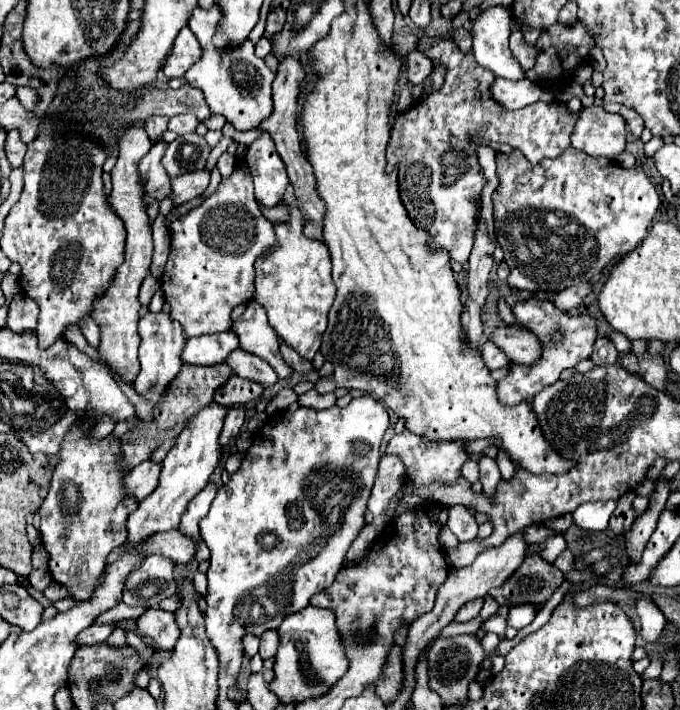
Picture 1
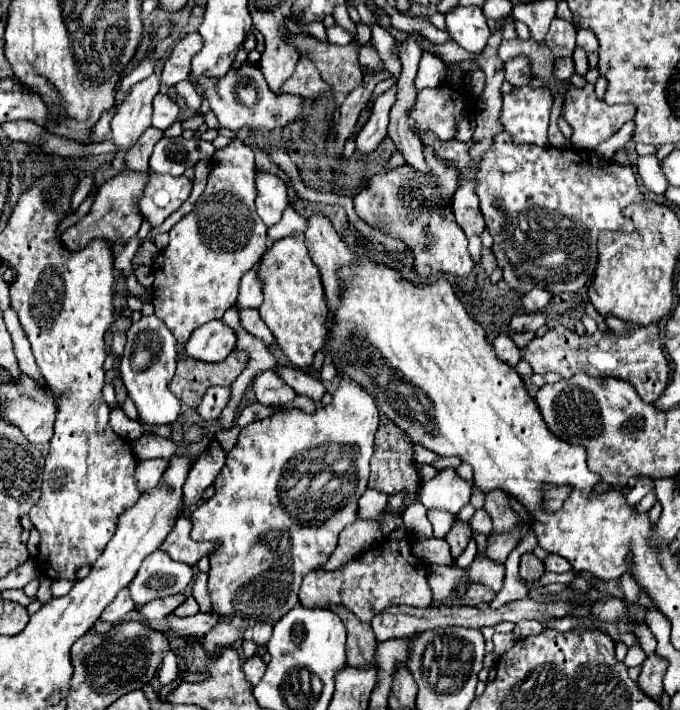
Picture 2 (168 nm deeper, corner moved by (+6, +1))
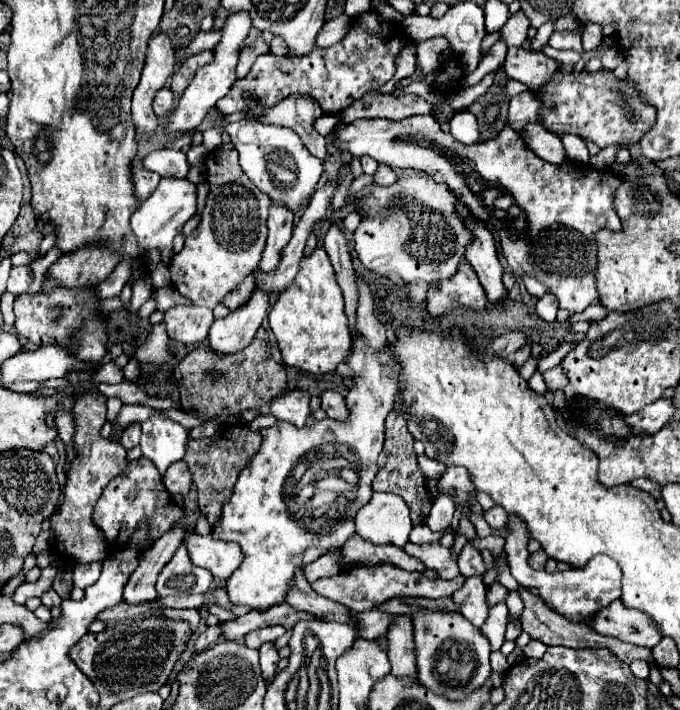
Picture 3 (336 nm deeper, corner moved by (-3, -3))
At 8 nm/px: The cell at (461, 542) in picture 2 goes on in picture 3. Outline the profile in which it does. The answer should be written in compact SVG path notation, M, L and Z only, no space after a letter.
M466 543L464 549L460 551L460 555L458 555L458 567L460 567L460 573L464 577L484 575L486 573L486 567L482 563L482 555L480 555L480 551L472 543Z

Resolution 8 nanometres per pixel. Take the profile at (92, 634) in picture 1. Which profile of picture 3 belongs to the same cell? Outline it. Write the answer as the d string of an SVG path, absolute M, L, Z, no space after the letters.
M186 515L170 531L166 531L160 539L156 539L156 543L140 559L138 569L132 573L128 585L124 587L124 601L128 605L138 605L158 597L154 589L156 577L160 569L176 553L176 549L182 545L184 535L186 535Z

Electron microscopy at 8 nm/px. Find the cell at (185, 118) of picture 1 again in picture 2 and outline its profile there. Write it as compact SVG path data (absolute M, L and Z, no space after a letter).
M157 93L155 101L153 101L153 127L165 131L167 127L173 125L177 115L179 115L177 103L169 95Z

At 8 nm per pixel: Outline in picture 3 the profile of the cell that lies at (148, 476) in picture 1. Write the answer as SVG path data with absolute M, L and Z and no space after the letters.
M176 461L174 465L170 465L162 477L162 483L170 495L176 495L176 493L186 495L192 485L192 475L188 473L188 467L184 465L184 461Z

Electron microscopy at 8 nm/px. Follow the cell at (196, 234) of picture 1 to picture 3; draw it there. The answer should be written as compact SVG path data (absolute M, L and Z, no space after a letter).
M216 149L206 157L206 179L210 193L202 221L186 235L184 249L176 253L168 267L172 273L172 287L190 301L190 305L176 305L164 313L170 339L192 345L206 339L210 325L214 323L214 307L234 291L260 263L266 247L266 219L270 197L264 195L244 175L236 149Z

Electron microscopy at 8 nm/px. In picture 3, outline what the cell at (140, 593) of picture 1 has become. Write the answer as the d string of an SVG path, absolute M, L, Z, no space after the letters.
M182 545L174 557L160 571L156 581L156 591L160 597L168 595L196 595L204 593L212 585L212 573L196 567L188 559L188 551Z

